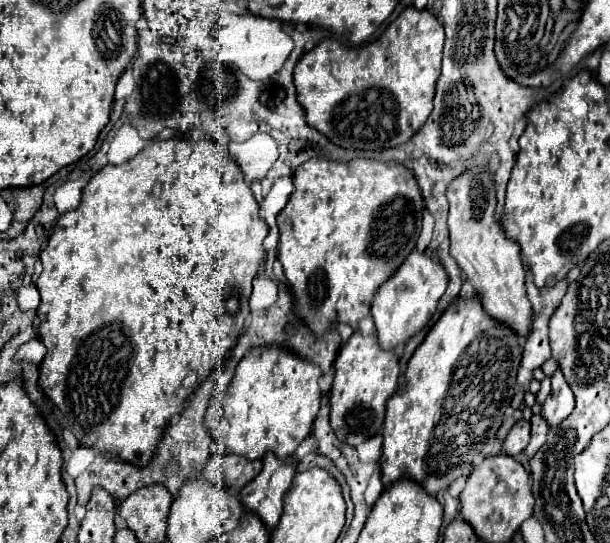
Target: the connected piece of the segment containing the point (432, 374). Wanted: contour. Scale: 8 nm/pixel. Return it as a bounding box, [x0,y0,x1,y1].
[380,297,522,495]

